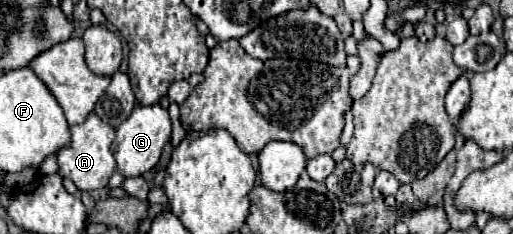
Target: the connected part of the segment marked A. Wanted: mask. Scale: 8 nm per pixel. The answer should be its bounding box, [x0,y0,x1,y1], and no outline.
[56,112,116,190]

